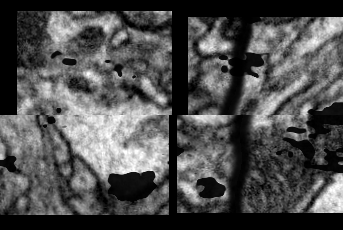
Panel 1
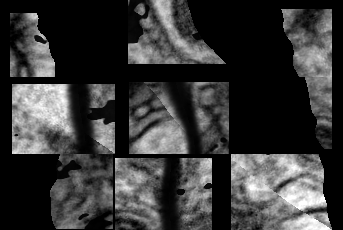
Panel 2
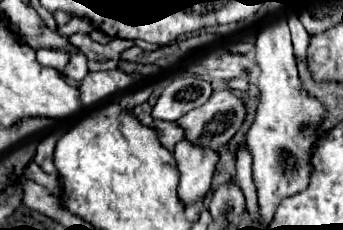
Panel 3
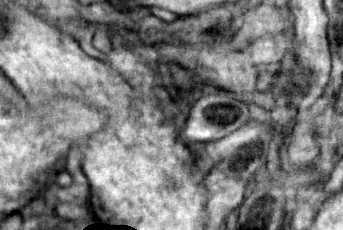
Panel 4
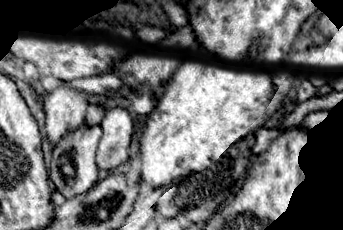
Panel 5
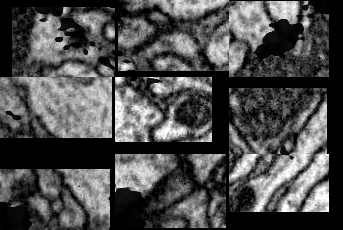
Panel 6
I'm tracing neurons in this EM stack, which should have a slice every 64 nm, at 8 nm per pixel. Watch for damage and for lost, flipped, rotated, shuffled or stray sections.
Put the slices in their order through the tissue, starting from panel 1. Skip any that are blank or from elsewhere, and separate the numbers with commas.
1, 6, 2, 4, 3, 5

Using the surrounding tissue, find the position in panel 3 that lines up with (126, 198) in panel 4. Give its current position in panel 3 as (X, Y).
(93, 185)

